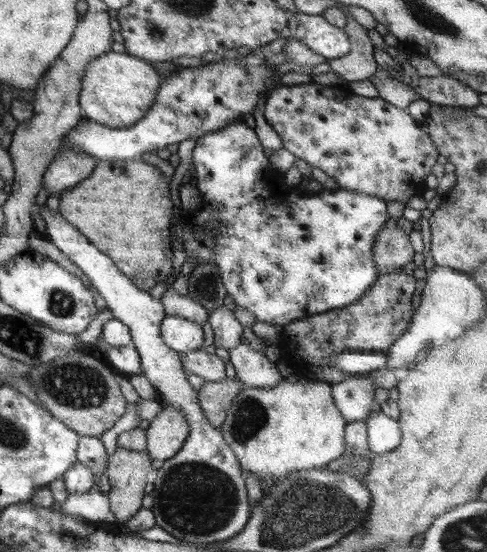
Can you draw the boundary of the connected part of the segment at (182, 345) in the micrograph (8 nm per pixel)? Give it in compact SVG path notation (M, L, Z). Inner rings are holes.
M166 315L165 319L162 319L160 330L163 341L181 355L203 349L206 345L203 328L181 316Z

